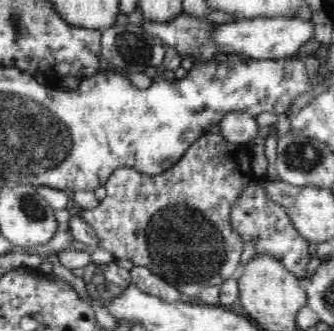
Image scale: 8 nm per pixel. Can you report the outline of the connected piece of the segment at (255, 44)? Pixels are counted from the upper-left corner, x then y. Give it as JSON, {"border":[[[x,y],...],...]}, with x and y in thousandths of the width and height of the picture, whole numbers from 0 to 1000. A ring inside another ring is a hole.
{"border":[[[763,51],[710,57],[650,76],[635,91],[635,118],[668,145],[757,178],[832,178],[886,163],[895,145],[940,115],[937,69],[883,51]]]}

